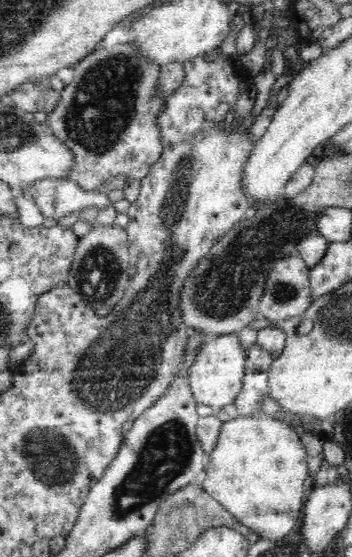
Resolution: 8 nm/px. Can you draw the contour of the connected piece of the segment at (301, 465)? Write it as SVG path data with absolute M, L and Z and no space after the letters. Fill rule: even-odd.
M267 416L267 418L232 419L229 423L223 422L221 436L215 444L215 450L207 456L207 465L204 470L206 479L201 486L207 493L213 495L219 503L227 507L231 514L259 534L260 538L281 540L290 532L299 528L303 517L303 484L309 476L307 455L301 444L295 426L285 420Z

